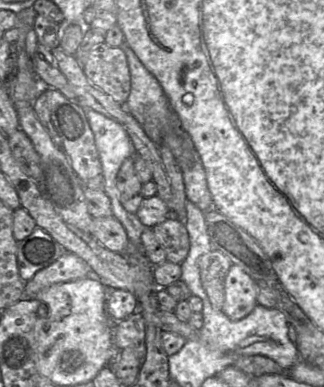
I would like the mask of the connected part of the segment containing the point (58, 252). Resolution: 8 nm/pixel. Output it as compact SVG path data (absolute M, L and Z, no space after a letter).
M35 227L32 233L17 242L19 276L27 282L40 270L54 263L67 252L49 233Z

